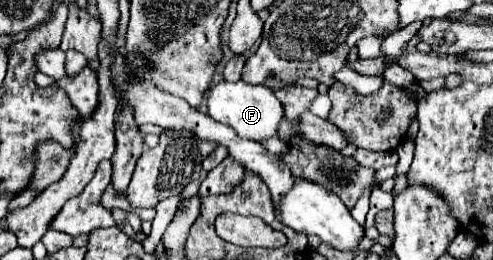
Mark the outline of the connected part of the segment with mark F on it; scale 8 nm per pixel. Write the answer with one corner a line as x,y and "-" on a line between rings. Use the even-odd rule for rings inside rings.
220,81
208,89
208,115
214,121
232,127
236,135
242,139
264,141
278,133
278,125
284,117
284,111
282,111
282,103
274,97
272,89
266,85
250,85
244,81
236,81
236,83

